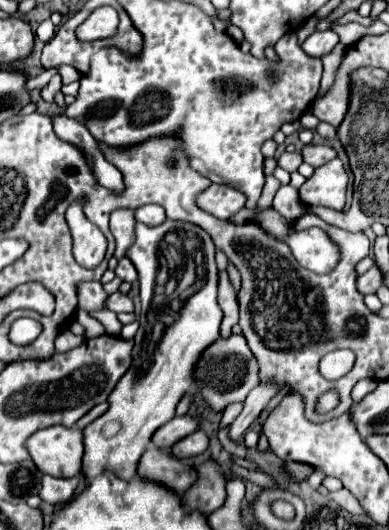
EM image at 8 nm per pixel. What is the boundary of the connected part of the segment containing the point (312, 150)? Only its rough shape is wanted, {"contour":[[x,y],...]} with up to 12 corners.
{"contour":[[307,144],[301,154],[313,168],[337,158],[337,150]]}

